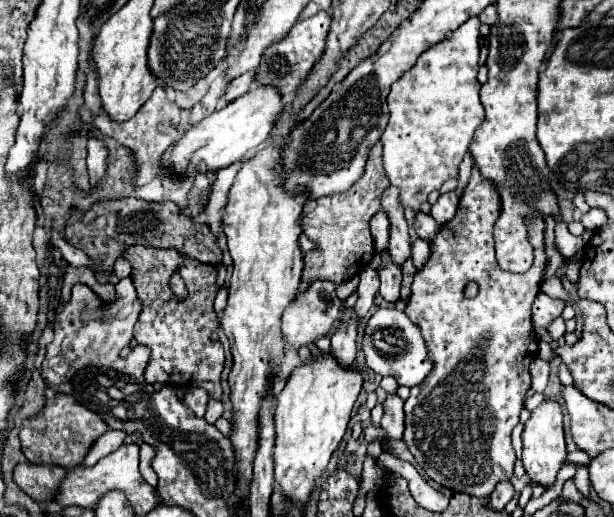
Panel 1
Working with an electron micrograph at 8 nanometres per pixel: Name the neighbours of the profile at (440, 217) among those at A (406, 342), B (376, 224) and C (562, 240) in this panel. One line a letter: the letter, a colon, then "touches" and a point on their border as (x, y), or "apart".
A: apart
B: apart
C: apart

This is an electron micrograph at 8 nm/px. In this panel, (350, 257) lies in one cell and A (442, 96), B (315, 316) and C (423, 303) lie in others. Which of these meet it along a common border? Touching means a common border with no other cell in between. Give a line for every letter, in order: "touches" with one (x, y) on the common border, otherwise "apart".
A: touches (383, 165)
B: touches (318, 280)
C: apart

